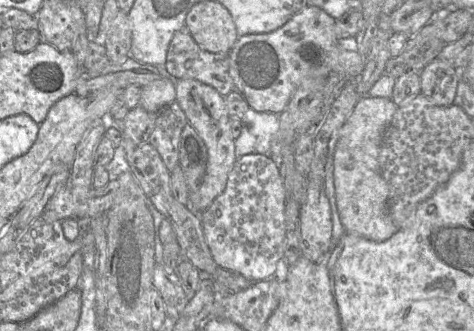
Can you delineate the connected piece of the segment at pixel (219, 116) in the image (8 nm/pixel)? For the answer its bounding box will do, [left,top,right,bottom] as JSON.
[176,79,236,215]

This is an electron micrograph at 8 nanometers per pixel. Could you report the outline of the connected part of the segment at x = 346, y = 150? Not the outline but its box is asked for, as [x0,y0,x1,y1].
[334,96,397,242]

